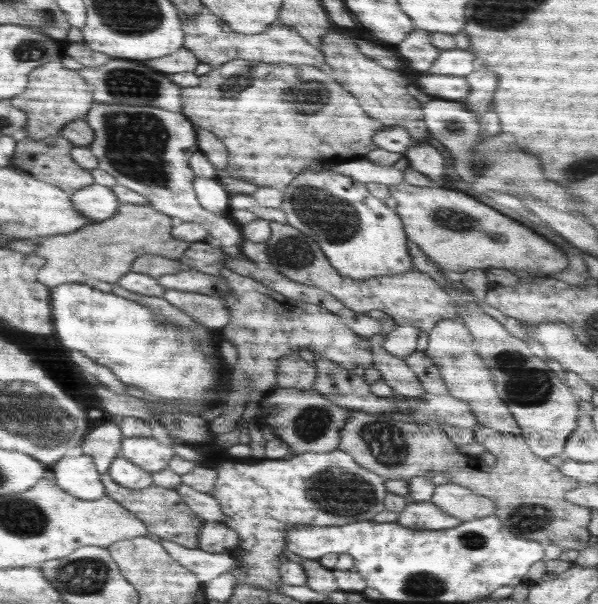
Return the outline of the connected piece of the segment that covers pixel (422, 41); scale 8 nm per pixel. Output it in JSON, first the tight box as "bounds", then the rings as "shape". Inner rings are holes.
{"bounds":[398,30,440,72],"shape":[[[414,30],[410,32],[404,42],[400,42],[398,52],[406,60],[406,64],[418,72],[426,72],[432,62],[438,58],[440,50],[430,44],[430,32],[426,30]]]}

